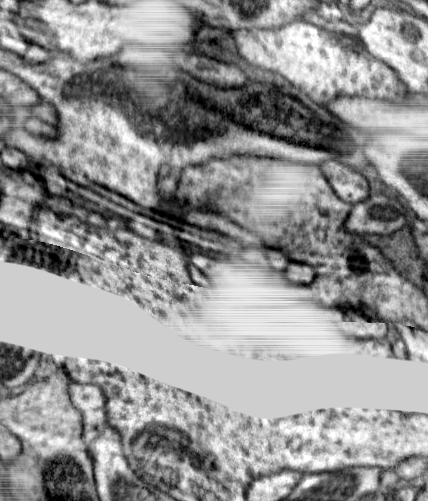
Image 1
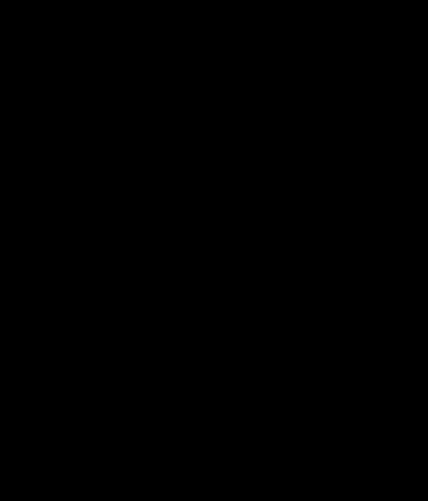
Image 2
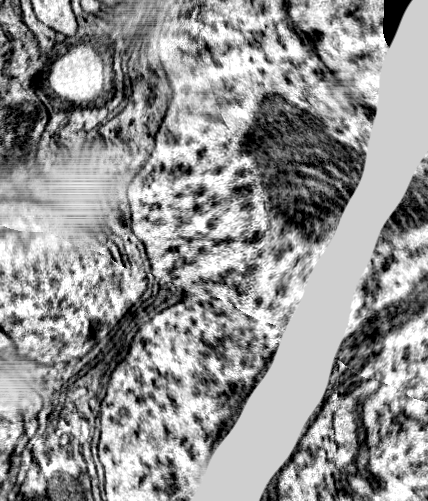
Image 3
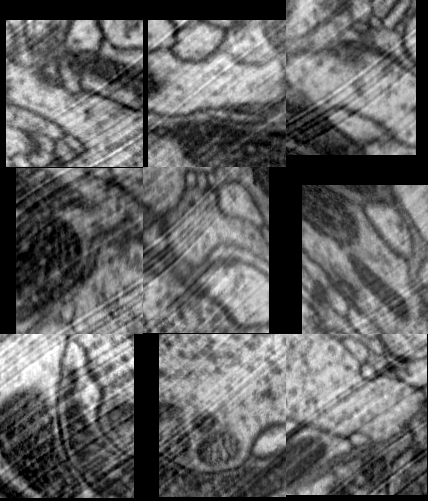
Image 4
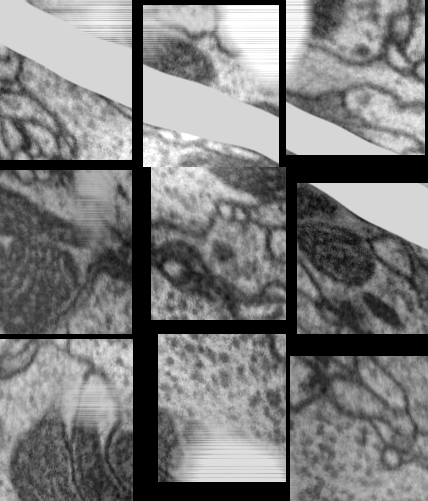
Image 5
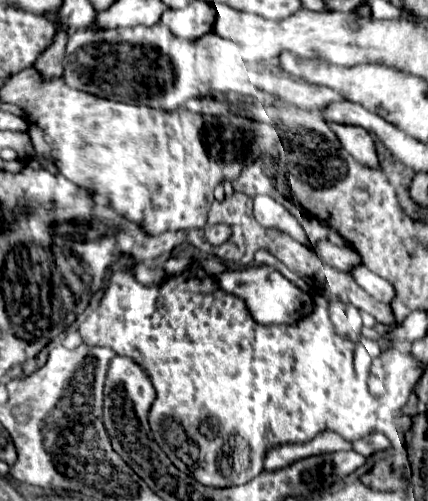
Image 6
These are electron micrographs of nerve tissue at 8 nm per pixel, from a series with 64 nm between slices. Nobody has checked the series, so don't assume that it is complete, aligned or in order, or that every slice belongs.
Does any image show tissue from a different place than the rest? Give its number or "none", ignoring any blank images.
3

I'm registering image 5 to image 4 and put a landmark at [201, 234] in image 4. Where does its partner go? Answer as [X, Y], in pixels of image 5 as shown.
[246, 268]

